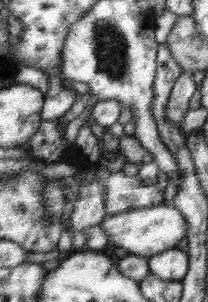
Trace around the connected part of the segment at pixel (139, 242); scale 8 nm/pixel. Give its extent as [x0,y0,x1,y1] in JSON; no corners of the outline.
[99,203,188,259]

